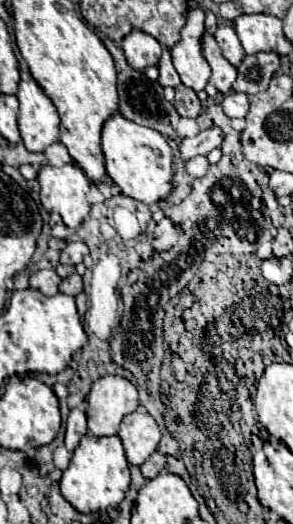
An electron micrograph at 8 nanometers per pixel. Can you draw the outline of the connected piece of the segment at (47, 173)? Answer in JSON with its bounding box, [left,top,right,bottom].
[37,165,89,229]

